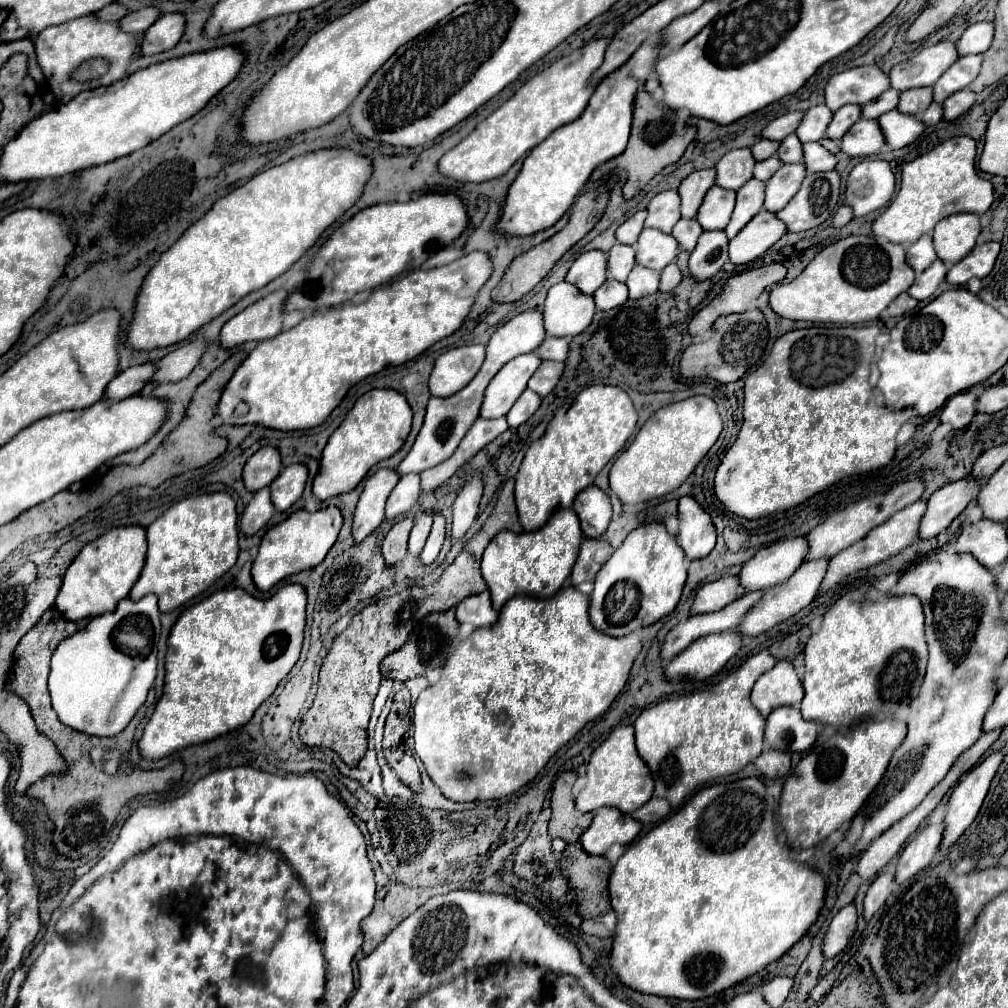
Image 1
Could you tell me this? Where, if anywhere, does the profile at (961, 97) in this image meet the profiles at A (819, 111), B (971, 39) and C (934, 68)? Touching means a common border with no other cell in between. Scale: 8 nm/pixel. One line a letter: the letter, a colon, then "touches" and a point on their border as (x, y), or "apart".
A: apart
B: apart
C: apart

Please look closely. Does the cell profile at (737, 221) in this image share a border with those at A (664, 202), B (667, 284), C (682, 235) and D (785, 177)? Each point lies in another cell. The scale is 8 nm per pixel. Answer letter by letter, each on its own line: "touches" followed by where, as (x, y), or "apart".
A: apart
B: apart
C: apart
D: touches (764, 194)

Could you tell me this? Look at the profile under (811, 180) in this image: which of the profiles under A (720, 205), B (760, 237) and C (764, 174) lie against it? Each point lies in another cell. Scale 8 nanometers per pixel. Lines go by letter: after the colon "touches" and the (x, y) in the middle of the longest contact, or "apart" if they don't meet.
A: apart
B: touches (782, 221)
C: apart

